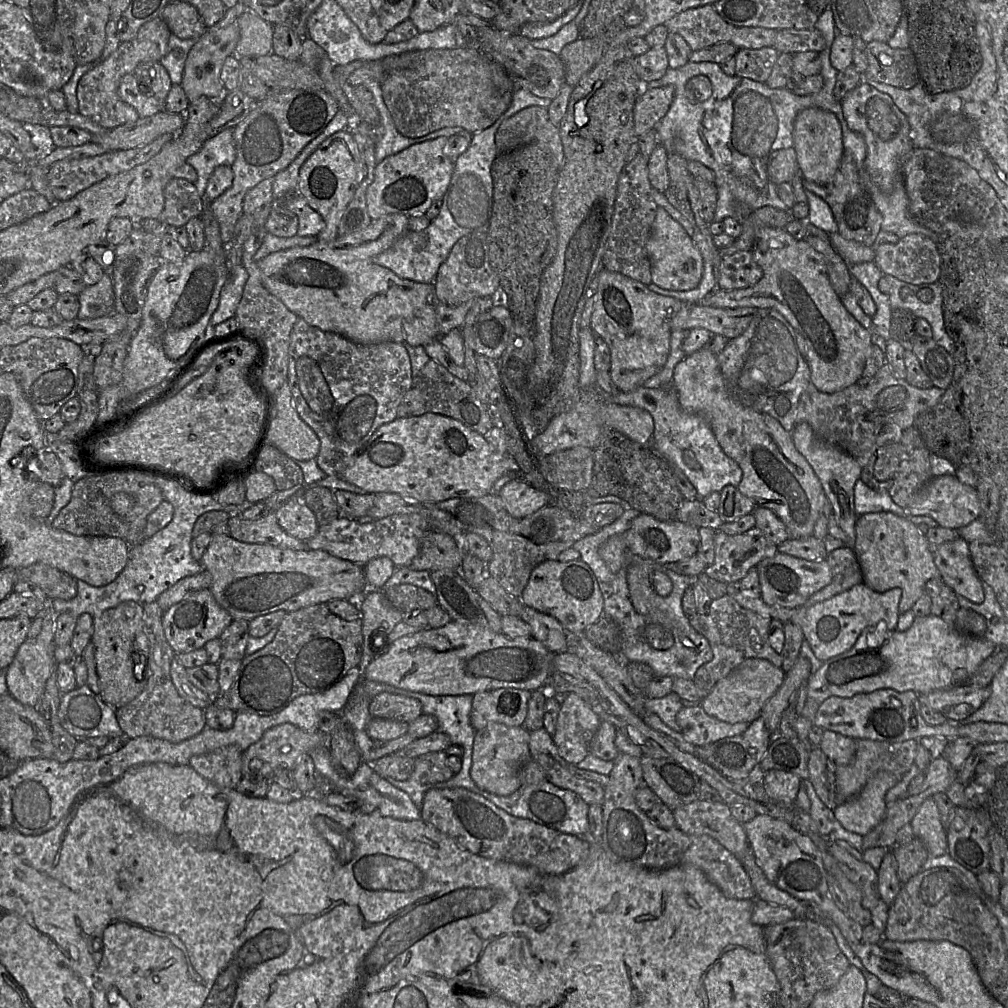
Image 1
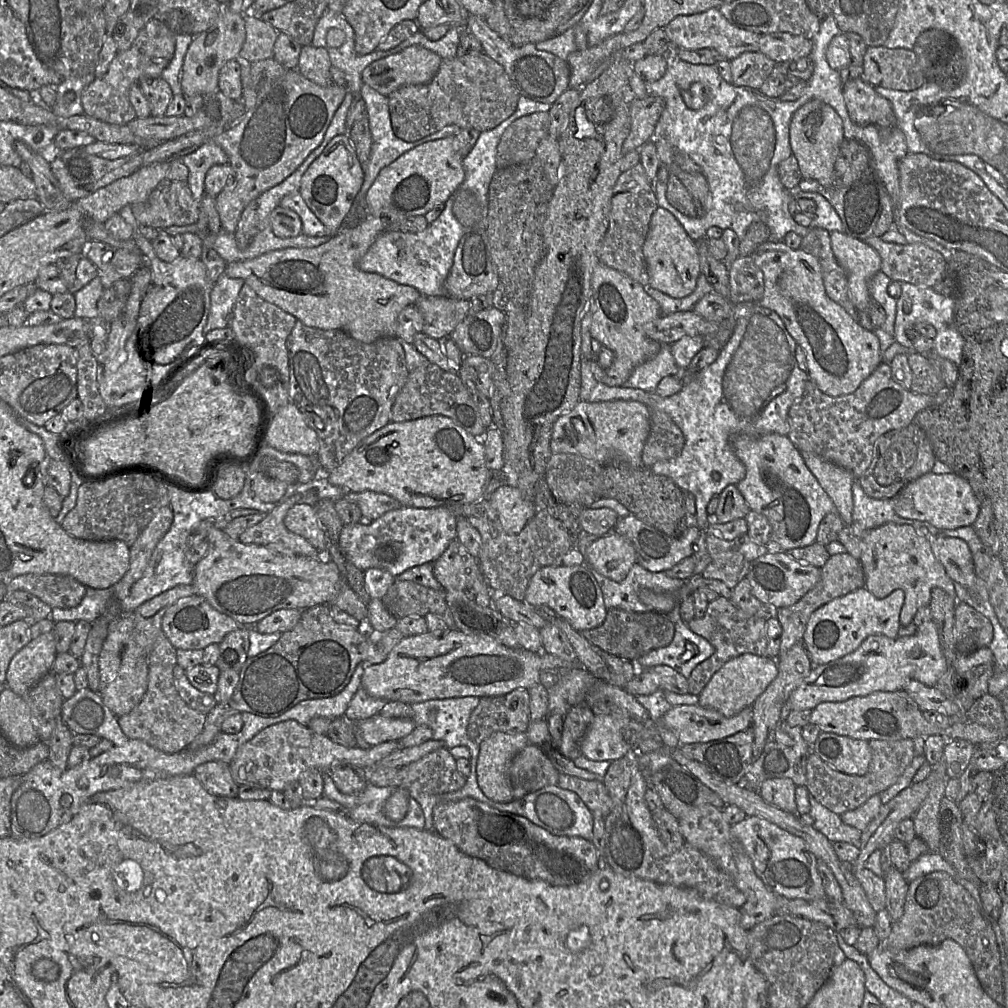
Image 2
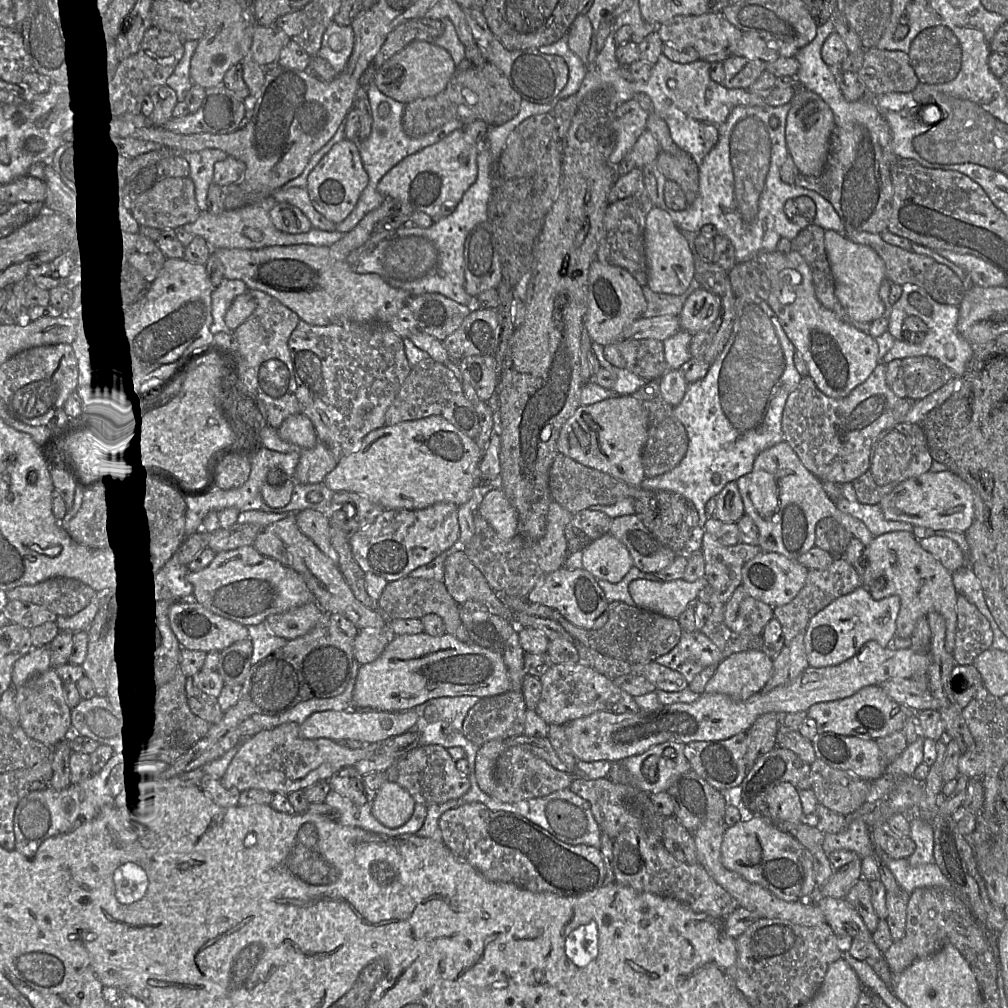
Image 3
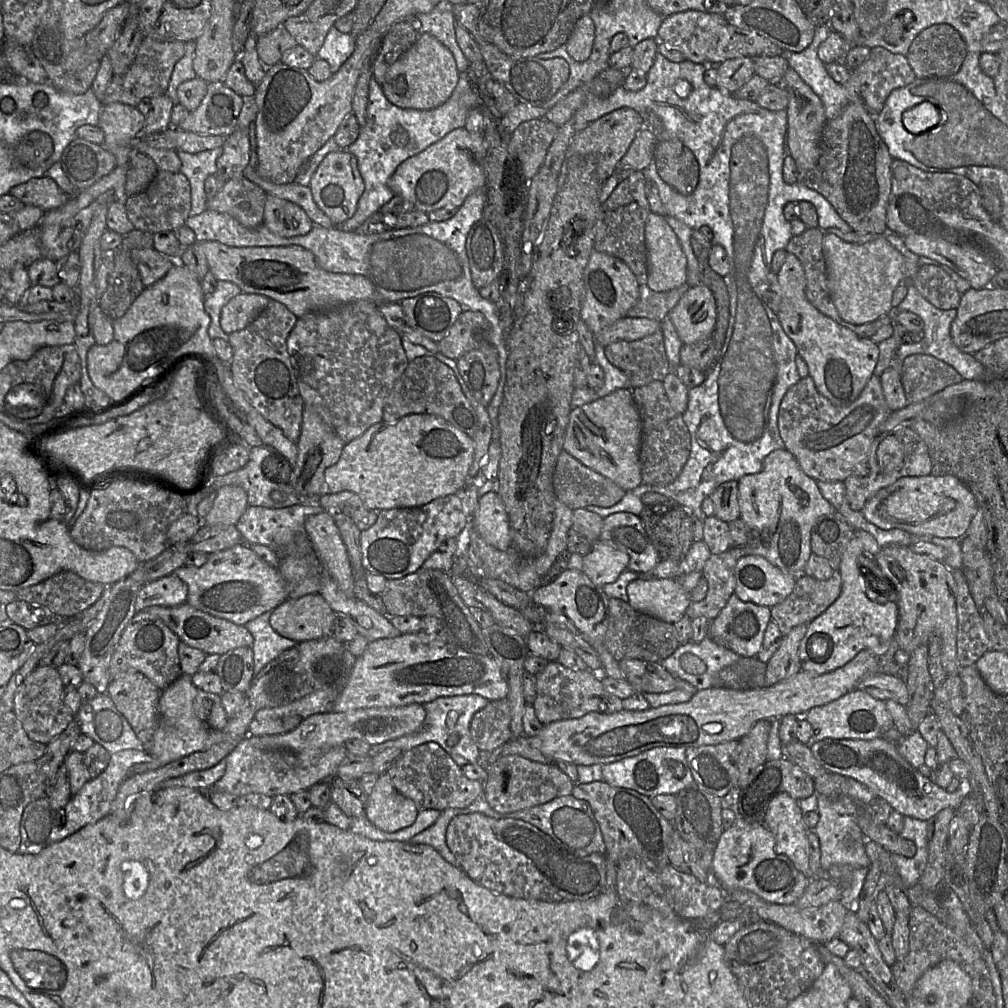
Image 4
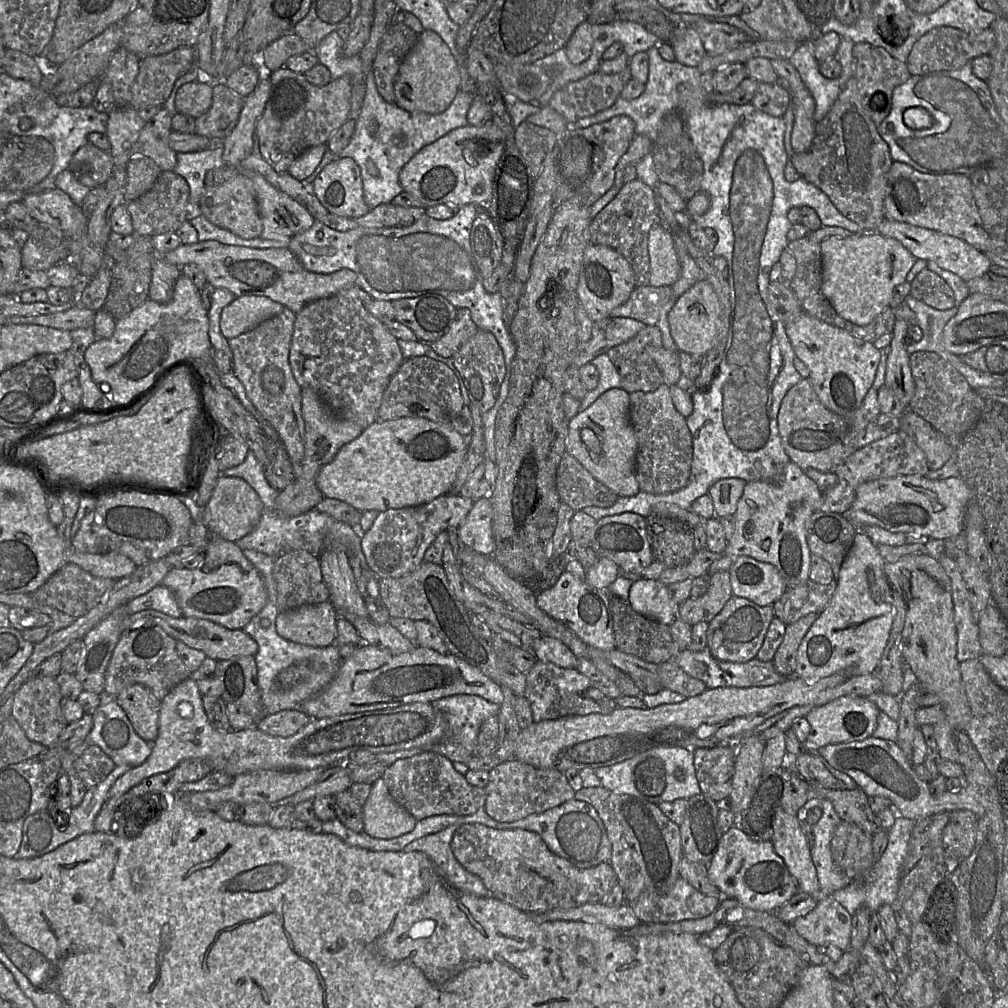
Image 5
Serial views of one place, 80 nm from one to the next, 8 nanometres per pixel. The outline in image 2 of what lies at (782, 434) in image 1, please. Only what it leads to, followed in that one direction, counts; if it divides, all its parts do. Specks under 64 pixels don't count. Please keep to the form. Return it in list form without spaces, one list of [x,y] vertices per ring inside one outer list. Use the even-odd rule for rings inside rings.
[[[778,433],[762,436],[735,434],[731,437],[730,443],[736,456],[746,468],[744,478],[736,484],[737,489],[746,500],[749,508],[763,514],[772,527],[771,540],[767,544],[770,550],[787,552],[790,549],[805,547],[816,542],[821,520],[825,515],[837,512],[837,509],[789,437]]]

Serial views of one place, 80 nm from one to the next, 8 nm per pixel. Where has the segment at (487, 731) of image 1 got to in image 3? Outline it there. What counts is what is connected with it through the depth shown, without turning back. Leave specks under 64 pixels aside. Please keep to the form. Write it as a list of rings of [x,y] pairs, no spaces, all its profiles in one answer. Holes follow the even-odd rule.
[[[495,739],[479,747],[475,761],[477,784],[483,792],[491,796],[495,788],[495,765],[500,754],[506,750],[505,739]]]

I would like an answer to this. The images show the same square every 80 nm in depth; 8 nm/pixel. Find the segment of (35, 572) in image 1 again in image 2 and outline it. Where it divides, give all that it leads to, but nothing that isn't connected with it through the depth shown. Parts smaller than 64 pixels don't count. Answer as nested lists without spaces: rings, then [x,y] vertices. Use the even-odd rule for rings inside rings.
[[[23,574],[6,583],[7,594],[22,590],[51,608],[69,609],[80,604],[86,586],[75,578],[59,574]]]

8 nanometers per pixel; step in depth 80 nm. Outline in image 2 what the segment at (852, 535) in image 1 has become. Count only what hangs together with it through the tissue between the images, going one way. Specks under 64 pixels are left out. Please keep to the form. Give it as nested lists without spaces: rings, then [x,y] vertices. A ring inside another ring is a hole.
[[[800,451],[806,465],[818,480],[823,490],[834,503],[837,513],[845,526],[853,523],[852,484],[856,480],[853,474],[820,456]]]

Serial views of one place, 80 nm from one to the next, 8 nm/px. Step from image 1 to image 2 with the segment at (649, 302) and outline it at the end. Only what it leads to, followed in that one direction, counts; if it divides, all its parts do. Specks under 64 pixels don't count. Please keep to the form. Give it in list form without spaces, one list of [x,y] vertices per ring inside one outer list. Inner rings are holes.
[[[602,263],[596,265],[591,278],[591,335],[614,353],[612,364],[605,369],[603,384],[623,386],[637,366],[657,355],[662,344],[648,338],[644,326],[661,315],[659,304],[645,291],[644,286],[623,272]]]

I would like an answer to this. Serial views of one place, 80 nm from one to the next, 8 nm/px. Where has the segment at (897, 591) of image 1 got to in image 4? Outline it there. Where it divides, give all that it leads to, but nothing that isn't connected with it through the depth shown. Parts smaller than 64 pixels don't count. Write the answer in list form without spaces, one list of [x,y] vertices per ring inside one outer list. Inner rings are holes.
[[[856,536],[849,542],[840,565],[842,591],[838,599],[813,619],[803,637],[799,657],[801,670],[824,674],[844,666],[862,650],[882,656],[896,637],[899,607],[895,601],[878,604],[866,594],[865,582],[858,568],[858,558],[865,551]]]

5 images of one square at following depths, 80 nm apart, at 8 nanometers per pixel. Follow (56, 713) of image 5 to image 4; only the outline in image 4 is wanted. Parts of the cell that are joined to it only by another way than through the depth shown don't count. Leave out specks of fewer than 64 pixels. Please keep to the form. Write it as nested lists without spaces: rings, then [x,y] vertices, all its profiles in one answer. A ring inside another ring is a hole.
[[[37,666],[17,688],[12,712],[21,722],[29,739],[45,745],[63,733],[75,718],[64,704],[65,686],[57,669]]]

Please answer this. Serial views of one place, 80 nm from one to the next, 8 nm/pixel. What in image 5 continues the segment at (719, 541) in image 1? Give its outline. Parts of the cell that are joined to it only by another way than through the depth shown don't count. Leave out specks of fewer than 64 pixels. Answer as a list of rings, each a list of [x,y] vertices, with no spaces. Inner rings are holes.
[[[720,571],[710,576],[710,588],[699,598],[688,598],[678,609],[678,618],[691,626],[699,622],[710,622],[724,608],[729,599],[733,596],[729,571]]]

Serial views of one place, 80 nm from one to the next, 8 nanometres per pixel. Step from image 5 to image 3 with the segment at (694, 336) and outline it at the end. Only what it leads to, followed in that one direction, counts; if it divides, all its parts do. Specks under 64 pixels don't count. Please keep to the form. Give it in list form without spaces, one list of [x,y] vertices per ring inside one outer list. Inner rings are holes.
[[[699,288],[686,299],[679,314],[681,329],[695,335],[713,324],[719,313],[719,298],[712,292]]]

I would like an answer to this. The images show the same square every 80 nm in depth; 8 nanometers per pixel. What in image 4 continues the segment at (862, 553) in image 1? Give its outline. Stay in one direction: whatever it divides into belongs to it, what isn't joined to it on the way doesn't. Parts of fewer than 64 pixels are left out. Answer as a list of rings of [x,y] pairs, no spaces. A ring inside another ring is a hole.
[[[906,545],[882,546],[874,555],[879,568],[894,585],[899,620],[896,640],[900,649],[911,654],[922,644],[929,644],[932,635],[942,639],[942,664],[948,675],[960,673],[957,660],[956,583],[952,570],[944,562],[916,553]]]

